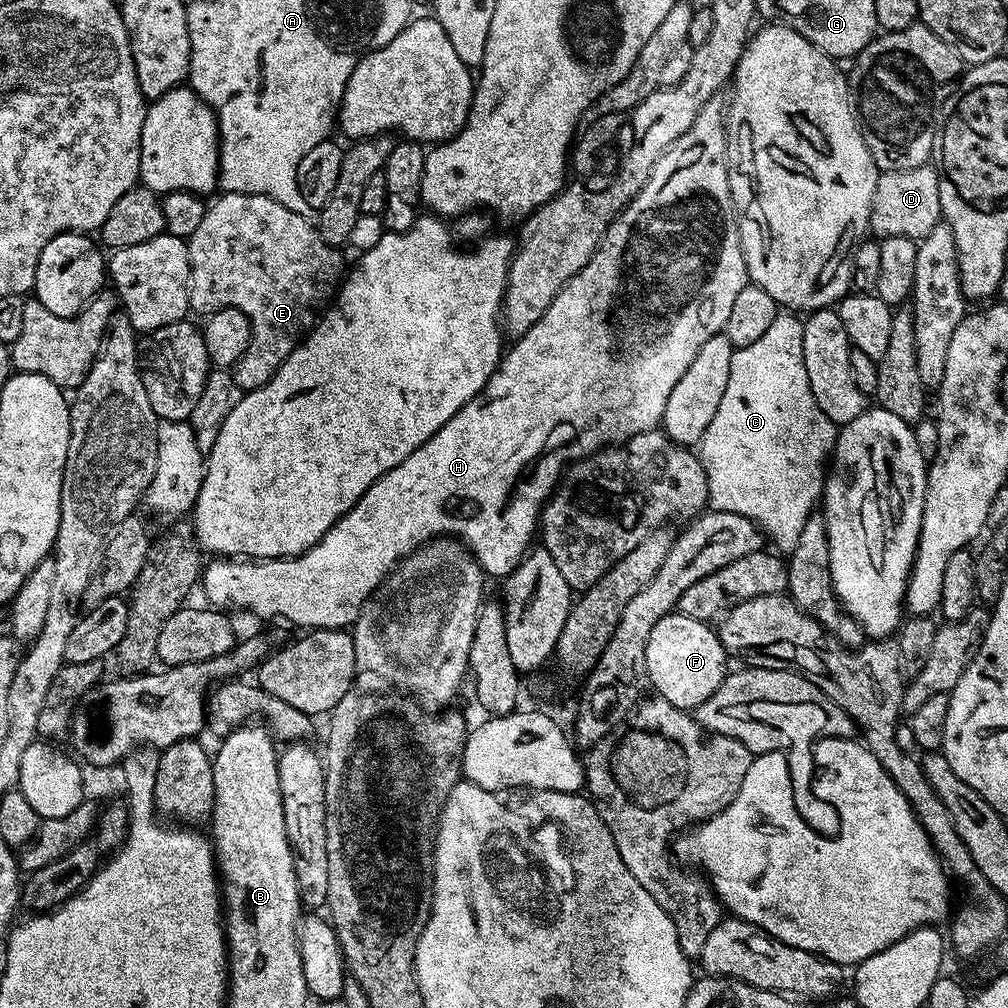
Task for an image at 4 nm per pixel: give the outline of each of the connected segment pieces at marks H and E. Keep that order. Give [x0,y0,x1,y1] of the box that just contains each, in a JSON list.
[[202,98,750,630],[186,192,346,393]]

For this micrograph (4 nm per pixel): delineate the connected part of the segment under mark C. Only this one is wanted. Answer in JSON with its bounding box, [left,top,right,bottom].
[698,314,838,554]

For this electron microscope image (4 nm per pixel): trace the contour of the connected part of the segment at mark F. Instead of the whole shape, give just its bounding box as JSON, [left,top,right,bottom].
[646,610,730,710]

